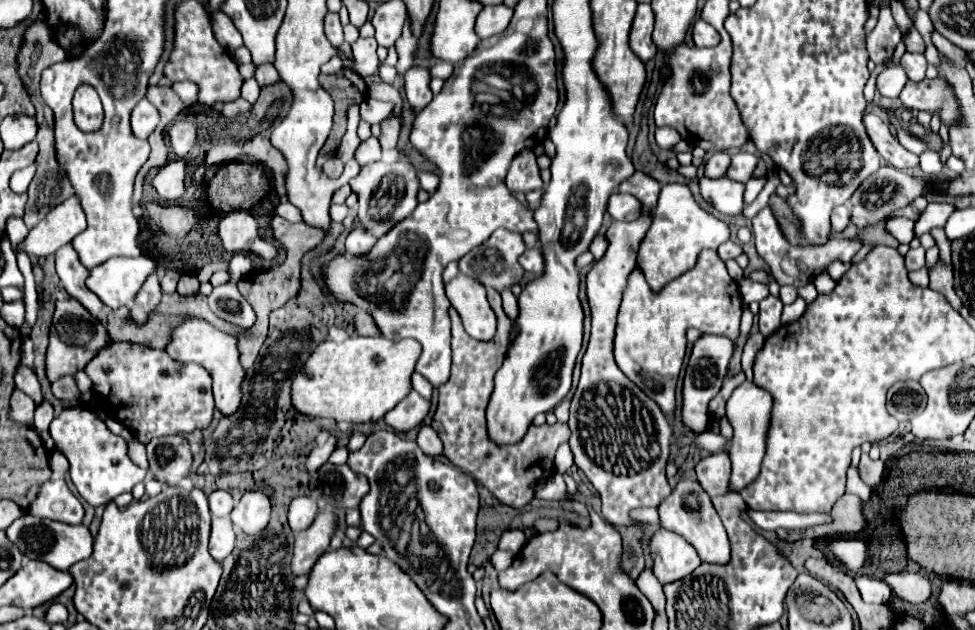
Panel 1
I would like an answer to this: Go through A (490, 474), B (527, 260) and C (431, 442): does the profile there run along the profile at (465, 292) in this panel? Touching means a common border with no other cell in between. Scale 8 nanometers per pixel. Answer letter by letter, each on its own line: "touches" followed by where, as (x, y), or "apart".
A: touches (467, 333)
B: apart
C: apart

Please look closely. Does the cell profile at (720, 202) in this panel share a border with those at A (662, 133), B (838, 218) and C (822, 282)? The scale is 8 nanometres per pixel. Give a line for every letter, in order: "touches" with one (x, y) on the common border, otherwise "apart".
A: apart
B: apart
C: apart

